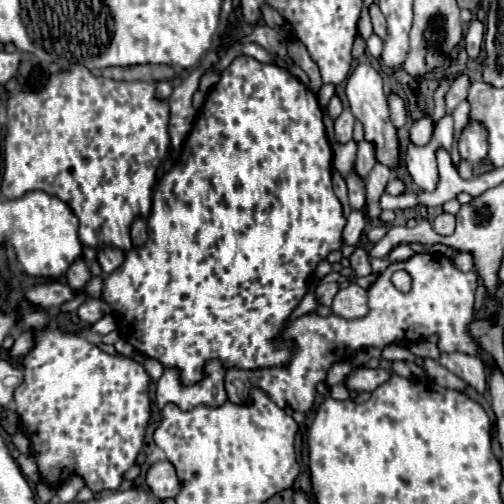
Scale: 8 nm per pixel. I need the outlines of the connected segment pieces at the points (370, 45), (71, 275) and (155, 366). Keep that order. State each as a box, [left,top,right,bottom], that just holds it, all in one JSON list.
[[366,34,383,59],[66,260,90,292],[144,358,164,382]]

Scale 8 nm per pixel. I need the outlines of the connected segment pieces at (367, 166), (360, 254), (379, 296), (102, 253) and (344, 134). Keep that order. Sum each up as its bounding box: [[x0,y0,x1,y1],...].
[[356,140,376,178],[350,248,370,276],[226,253,478,412],[98,248,124,274],[334,108,354,144]]

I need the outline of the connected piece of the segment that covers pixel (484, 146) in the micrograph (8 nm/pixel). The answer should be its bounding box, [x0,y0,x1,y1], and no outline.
[458,120,488,164]

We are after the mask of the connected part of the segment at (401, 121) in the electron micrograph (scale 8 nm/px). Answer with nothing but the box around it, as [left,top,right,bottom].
[388,92,408,128]

